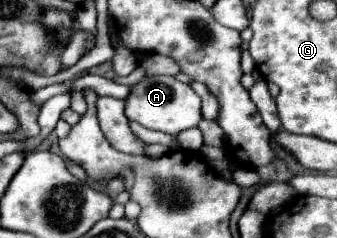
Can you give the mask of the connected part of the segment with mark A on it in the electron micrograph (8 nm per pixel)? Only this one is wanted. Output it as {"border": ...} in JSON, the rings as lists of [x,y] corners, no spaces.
{"border":[[[144,77],[132,87],[130,97],[126,99],[126,117],[138,121],[146,129],[164,131],[168,135],[178,135],[180,131],[192,129],[200,123],[200,97],[190,89],[190,85],[176,81],[174,77]]]}

